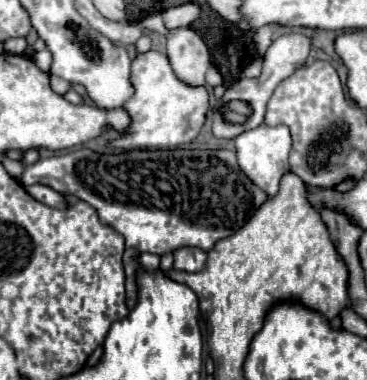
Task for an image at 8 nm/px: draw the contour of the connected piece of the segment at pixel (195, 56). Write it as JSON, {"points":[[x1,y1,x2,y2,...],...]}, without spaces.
{"points":[[150,16,148,20,144,20,144,26,160,32,166,38,168,58,180,80,190,86,206,84,204,76,212,66,212,60,208,46,194,28,166,28,158,16]]}

